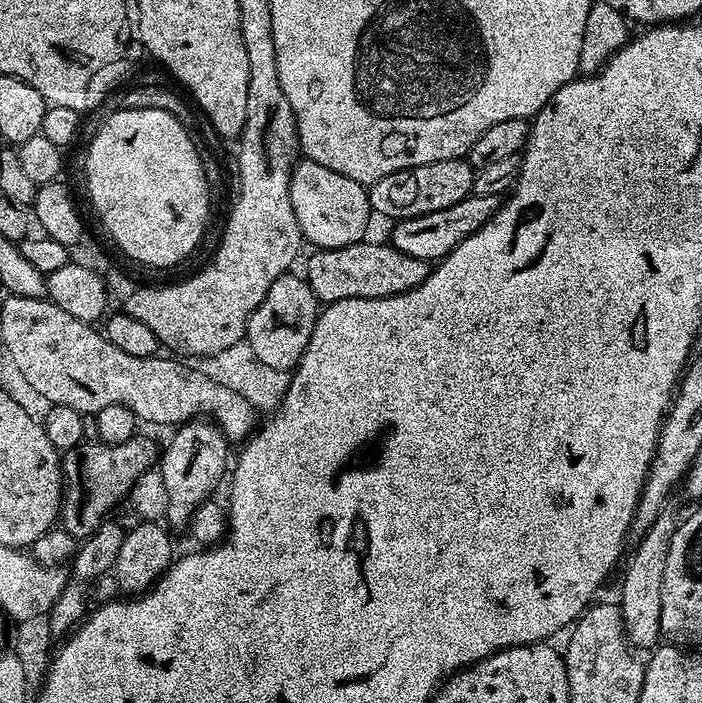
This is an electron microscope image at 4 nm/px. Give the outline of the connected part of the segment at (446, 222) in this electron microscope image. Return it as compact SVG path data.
M468 196L462 202L454 202L454 206L446 206L446 210L434 210L434 214L422 214L409 220L395 221L391 225L390 243L393 248L410 254L410 258L439 262L450 254L450 250L454 250L454 246L466 242L470 234L486 226L497 207L497 197Z

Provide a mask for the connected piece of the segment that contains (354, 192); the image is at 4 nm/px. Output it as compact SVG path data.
M307 158L292 169L290 202L294 206L294 218L298 218L300 235L307 243L308 240L312 243L313 249L361 243L368 219L374 216L365 185L354 182L354 178L346 178L346 174L338 174L338 170L326 170L326 166Z

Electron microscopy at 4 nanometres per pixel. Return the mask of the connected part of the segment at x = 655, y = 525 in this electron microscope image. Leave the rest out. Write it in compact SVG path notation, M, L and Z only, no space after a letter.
M666 506L654 518L650 530L639 537L632 557L623 565L624 581L620 584L620 600L618 607L622 614L624 632L628 635L628 643L633 649L657 647L661 639L660 623L662 622L662 574L666 574L666 554L670 554L672 535L676 533L678 515L672 506Z

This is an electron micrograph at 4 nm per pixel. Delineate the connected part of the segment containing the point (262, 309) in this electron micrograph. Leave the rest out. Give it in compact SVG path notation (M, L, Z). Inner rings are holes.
M289 274L278 278L274 286L266 290L266 298L262 298L262 302L250 314L246 343L263 365L291 373L299 364L306 346L310 346L316 317L321 311L314 290L310 290L308 281L303 275Z

